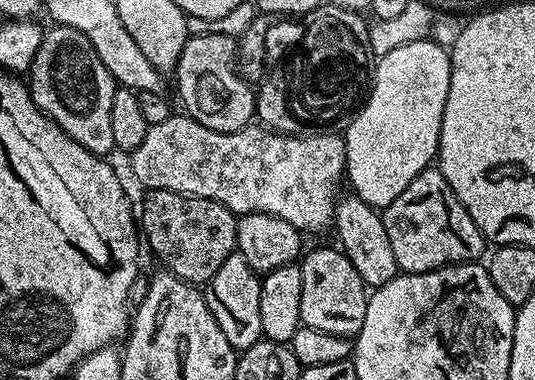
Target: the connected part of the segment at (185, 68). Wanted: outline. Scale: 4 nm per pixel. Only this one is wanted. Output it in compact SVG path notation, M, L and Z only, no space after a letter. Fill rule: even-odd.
M199 35L190 36L185 42L183 53L179 55L175 70L177 93L185 104L184 112L203 123L203 127L230 133L245 128L254 120L255 93L237 74L238 58L235 54L238 49L238 42L227 35Z

